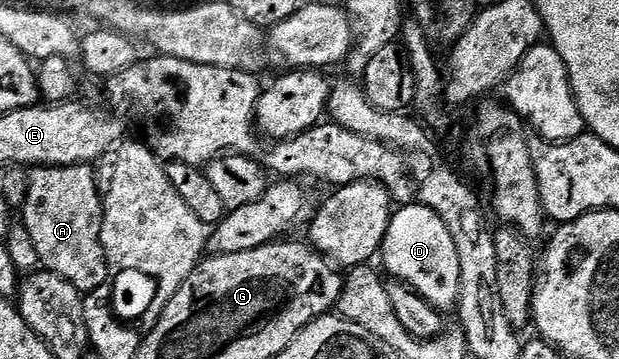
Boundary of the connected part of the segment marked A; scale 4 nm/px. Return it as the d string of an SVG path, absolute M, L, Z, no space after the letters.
M89 164L80 166L35 166L29 170L29 187L27 200L23 207L23 224L27 232L31 232L31 241L35 243L35 252L39 252L39 260L44 269L53 274L63 276L67 284L75 284L82 295L89 294L95 288L106 285L110 281L111 267L105 258L105 249L101 243L103 228L102 187L97 185L94 167Z

